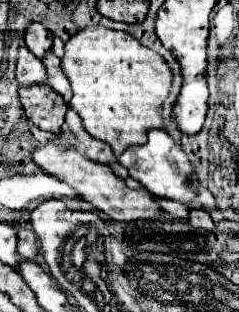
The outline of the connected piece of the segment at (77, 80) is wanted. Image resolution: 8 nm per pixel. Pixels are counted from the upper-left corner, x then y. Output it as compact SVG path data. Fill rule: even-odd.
M87 26L85 30L69 38L69 42L65 44L65 56L61 60L61 68L73 88L73 98L69 106L81 116L85 130L93 138L107 142L113 148L115 156L119 156L129 146L147 142L147 130L155 130L155 128L165 130L161 110L165 98L171 92L173 72L161 54L141 46L141 42L135 40L133 36L125 32L109 30L105 26Z

